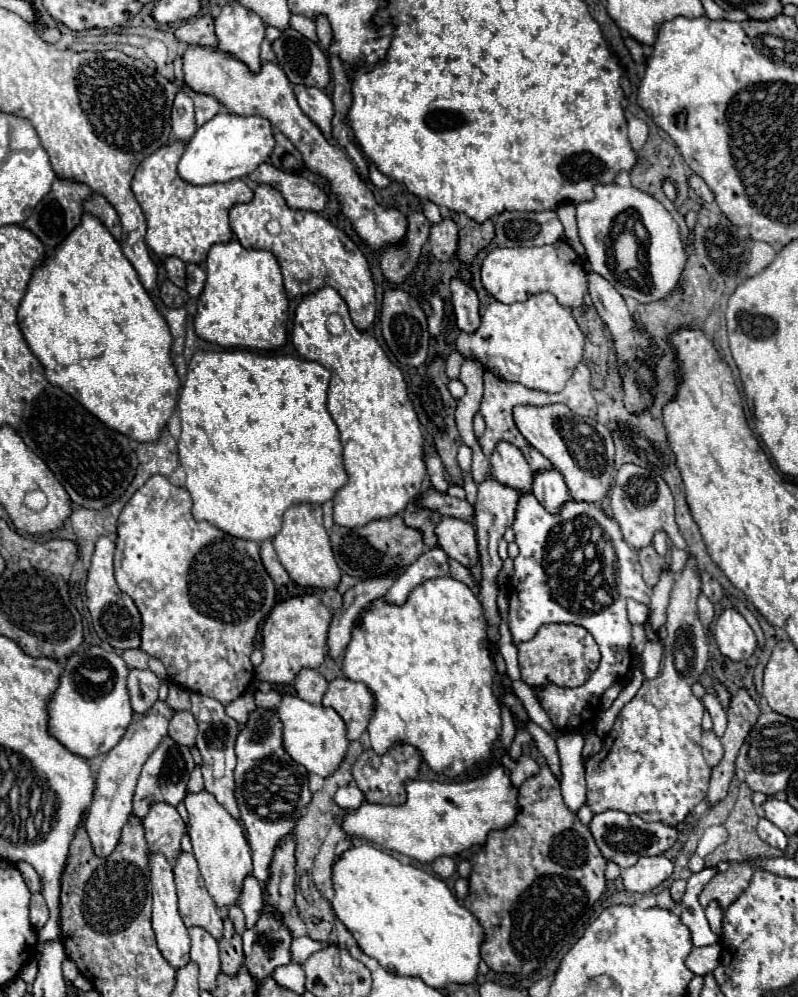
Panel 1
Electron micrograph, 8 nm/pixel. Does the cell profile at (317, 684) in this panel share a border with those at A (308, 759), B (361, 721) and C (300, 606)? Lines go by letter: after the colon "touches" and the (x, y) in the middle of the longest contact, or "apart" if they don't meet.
A: touches (306, 700)
B: touches (324, 693)
C: touches (300, 670)

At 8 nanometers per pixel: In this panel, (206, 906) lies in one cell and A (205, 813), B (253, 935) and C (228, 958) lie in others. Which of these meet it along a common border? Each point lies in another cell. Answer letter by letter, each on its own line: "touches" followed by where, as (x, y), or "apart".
A: touches (204, 883)
B: apart
C: touches (223, 928)

